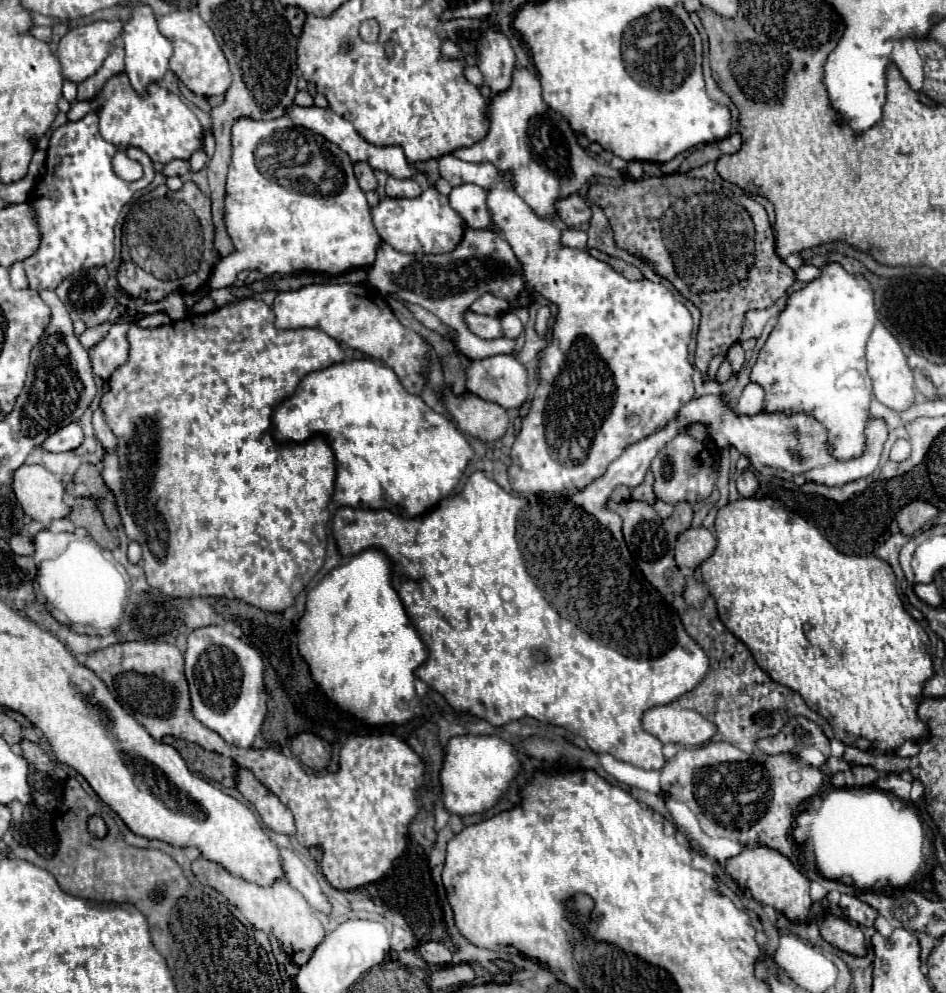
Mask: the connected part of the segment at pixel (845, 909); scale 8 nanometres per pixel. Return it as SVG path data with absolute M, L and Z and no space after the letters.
M842 895L840 909L848 919L852 919L854 923L864 925L864 927L874 927L874 919L878 917L878 913L868 903L864 903L852 895Z

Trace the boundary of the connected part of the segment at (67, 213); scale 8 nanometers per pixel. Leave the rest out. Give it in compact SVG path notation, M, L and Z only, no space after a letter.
M96 113L58 127L50 137L46 153L46 173L28 199L36 209L42 233L40 249L24 261L28 287L32 291L56 289L64 277L76 271L108 265L114 257L114 225L122 207L134 191L144 189L154 179L154 167L148 155L132 155L132 159L138 159L144 167L142 179L128 183L114 173L112 157L116 147L102 139Z

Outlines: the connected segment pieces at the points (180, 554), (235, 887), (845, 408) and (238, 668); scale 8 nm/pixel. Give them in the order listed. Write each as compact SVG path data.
M240 299L234 303L226 303L210 313L188 315L180 321L172 321L154 329L130 327L128 343L130 357L122 367L112 373L108 381L108 391L102 395L100 401L106 423L118 439L118 447L114 451L104 451L102 479L106 487L114 493L128 539L140 543L142 547L142 569L146 573L148 585L172 597L228 597L242 599L244 603L254 605L262 611L284 613L288 607L294 605L296 595L310 583L310 579L320 571L324 563L328 537L326 531L330 521L328 505L334 493L336 463L334 453L322 435L314 435L304 443L276 443L276 439L272 437L272 413L282 401L286 401L294 393L296 385L304 375L342 363L342 347L320 329L276 329L272 309L260 299Z
M204 857L194 861L192 871L200 883L210 885L220 895L224 895L228 899L228 903L236 905L254 929L276 935L280 947L286 951L286 955L290 957L290 961L294 965L298 965L298 967L304 965L310 959L310 955L314 953L314 949L320 945L320 941L324 939L324 927L322 927L320 919L316 917L316 911L308 905L308 901L302 897L300 891L296 891L294 887L290 887L290 883L286 883L286 879L280 879L270 887L260 887L256 883L230 875L224 867L220 867L218 863L212 863Z
M838 263L826 265L818 279L810 281L804 289L790 295L784 311L778 317L776 327L768 335L758 359L752 367L752 381L766 391L764 411L784 413L810 413L828 431L832 455L838 459L852 459L862 455L866 447L864 427L870 419L868 405L872 399L872 381L866 375L866 341L876 325L874 293L864 277L854 277Z
M212 625L194 629L188 635L184 661L194 717L216 731L226 743L250 749L266 717L264 663L258 651L242 639L226 635L222 627Z

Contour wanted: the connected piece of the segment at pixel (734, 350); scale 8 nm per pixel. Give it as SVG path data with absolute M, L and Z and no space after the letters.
M734 343L734 345L730 347L730 351L726 353L726 359L730 361L732 371L734 371L734 373L738 373L738 371L740 371L740 367L744 365L744 349L740 347L740 343Z

